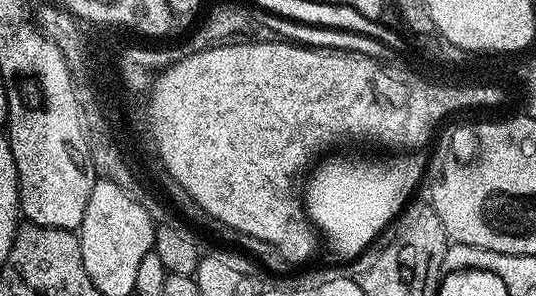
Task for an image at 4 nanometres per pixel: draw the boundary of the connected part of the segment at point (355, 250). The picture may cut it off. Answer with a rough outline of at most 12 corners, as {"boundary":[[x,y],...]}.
{"boundary":[[326,158],[305,209],[356,260],[399,216],[427,163]]}

